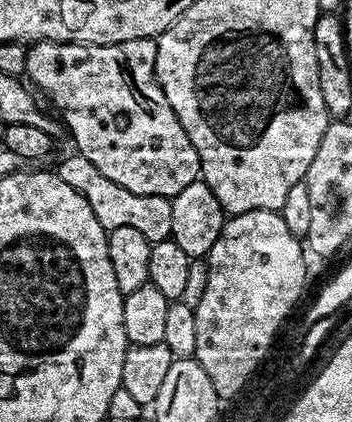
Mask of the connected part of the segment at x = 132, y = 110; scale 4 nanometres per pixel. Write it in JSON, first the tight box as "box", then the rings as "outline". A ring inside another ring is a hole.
{"box":[24,39,202,200],"outline":[[[41,39],[25,48],[24,75],[39,92],[42,90],[44,94],[50,95],[62,110],[65,130],[68,135],[70,131],[74,138],[78,146],[75,147],[77,154],[88,157],[88,161],[92,161],[92,165],[96,165],[96,169],[100,169],[108,181],[124,185],[124,189],[131,193],[159,195],[171,200],[176,193],[180,193],[180,189],[199,182],[202,166],[196,145],[188,141],[184,125],[176,117],[172,105],[168,105],[168,97],[158,83],[154,72],[157,48],[154,39],[120,41],[112,45],[57,43],[51,39]]]}

